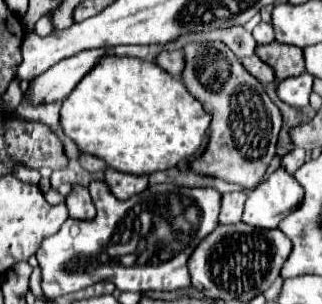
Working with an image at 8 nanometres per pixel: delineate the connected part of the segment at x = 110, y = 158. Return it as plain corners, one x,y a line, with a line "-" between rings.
104,55
64,99
60,109
60,125
64,135
76,141
80,151
104,159
108,167
134,175
150,175
152,171
170,169
180,161
194,157
202,145
210,117
202,109
202,103
188,93
184,83
174,79
156,63
138,57

